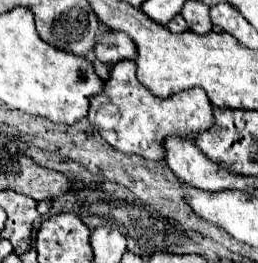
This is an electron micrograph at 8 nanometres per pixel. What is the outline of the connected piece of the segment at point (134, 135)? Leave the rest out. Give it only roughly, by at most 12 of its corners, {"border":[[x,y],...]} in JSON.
{"border":[[111,65],[87,117],[123,153],[163,159],[165,135],[215,121],[193,87],[159,99]]}

